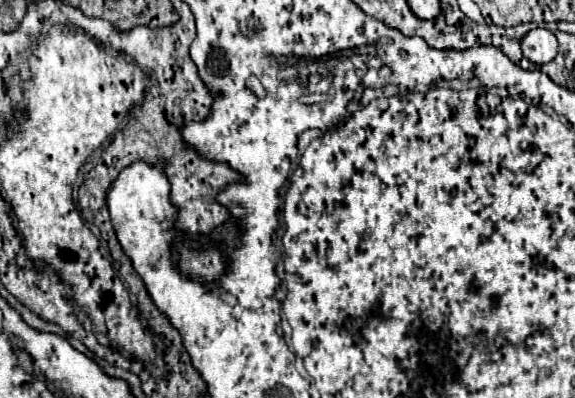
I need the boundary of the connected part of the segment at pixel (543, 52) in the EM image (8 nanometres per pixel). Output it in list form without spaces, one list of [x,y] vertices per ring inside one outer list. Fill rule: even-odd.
[[[533,29],[525,35],[521,49],[531,63],[545,65],[557,55],[557,37],[547,29]]]

